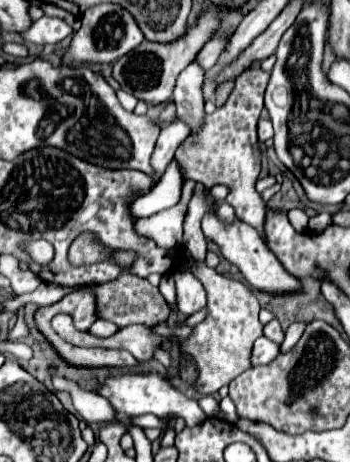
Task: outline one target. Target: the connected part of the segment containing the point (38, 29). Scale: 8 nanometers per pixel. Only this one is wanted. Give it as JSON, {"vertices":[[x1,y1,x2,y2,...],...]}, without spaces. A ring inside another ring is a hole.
{"vertices":[[42,17,38,21,34,21,28,29,24,29,20,33,24,43,34,43,34,45,56,45,62,39,66,39,72,33,72,27,68,23,64,23,62,19,54,19,54,17]]}

